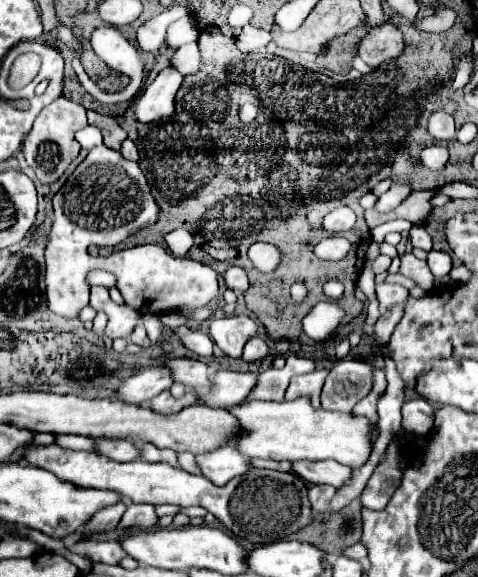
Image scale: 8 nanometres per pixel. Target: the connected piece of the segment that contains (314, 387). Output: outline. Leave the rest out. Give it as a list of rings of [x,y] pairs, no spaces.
[[[319,368],[315,370],[315,374],[305,374],[305,376],[297,376],[291,380],[289,388],[287,388],[287,394],[285,394],[285,400],[293,400],[293,398],[301,398],[301,396],[311,396],[311,402],[313,406],[321,406],[319,402],[319,394],[321,394],[321,388],[323,388],[323,382],[329,374],[329,368]]]

